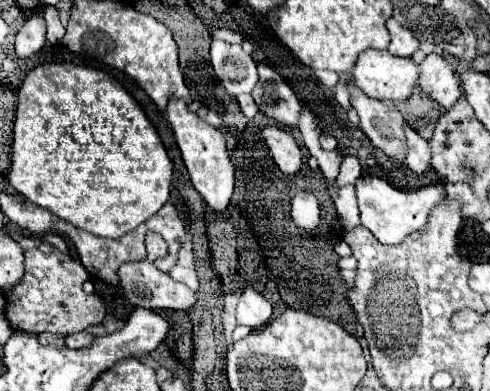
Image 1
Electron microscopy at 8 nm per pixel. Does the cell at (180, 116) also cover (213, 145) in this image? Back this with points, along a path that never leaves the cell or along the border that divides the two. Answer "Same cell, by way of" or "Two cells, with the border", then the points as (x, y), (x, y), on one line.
Same cell, by way of (197, 131)

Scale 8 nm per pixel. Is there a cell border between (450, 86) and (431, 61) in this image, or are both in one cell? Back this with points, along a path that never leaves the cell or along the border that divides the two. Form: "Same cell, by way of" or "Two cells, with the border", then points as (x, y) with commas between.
Same cell, by way of (443, 72)

